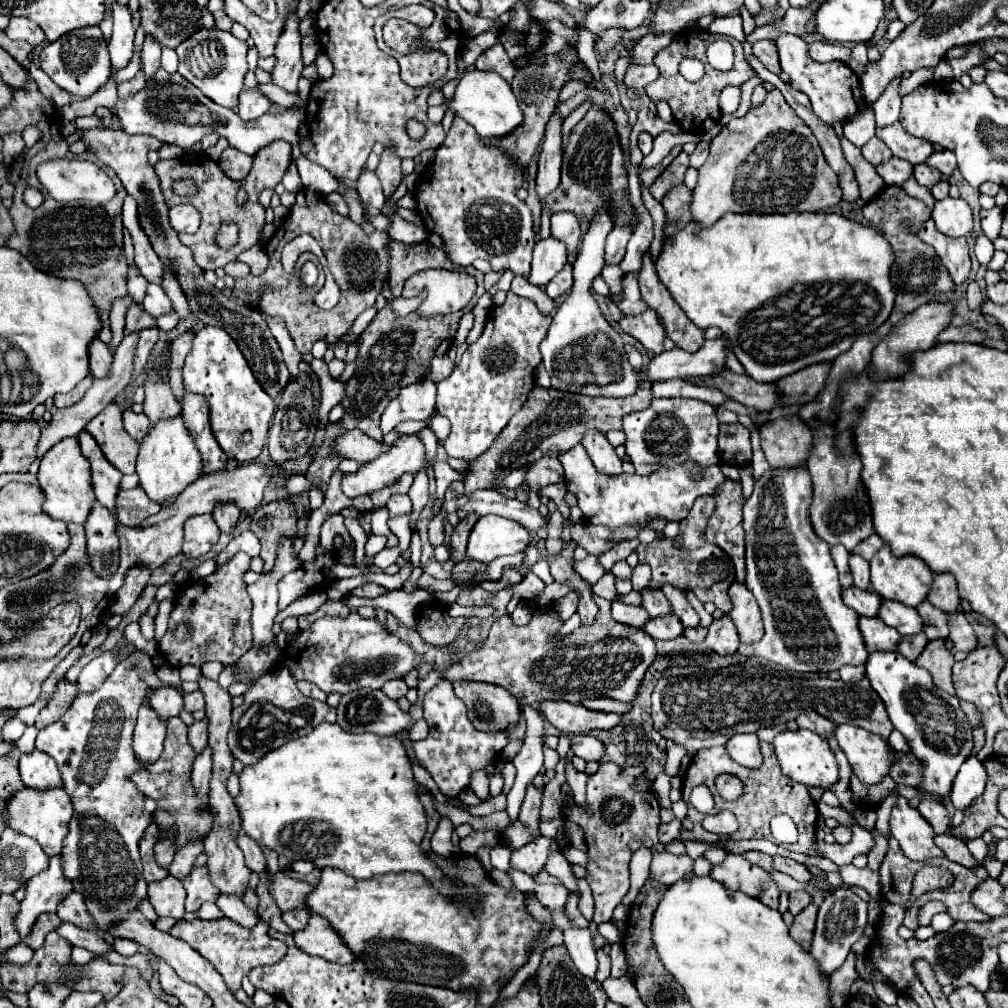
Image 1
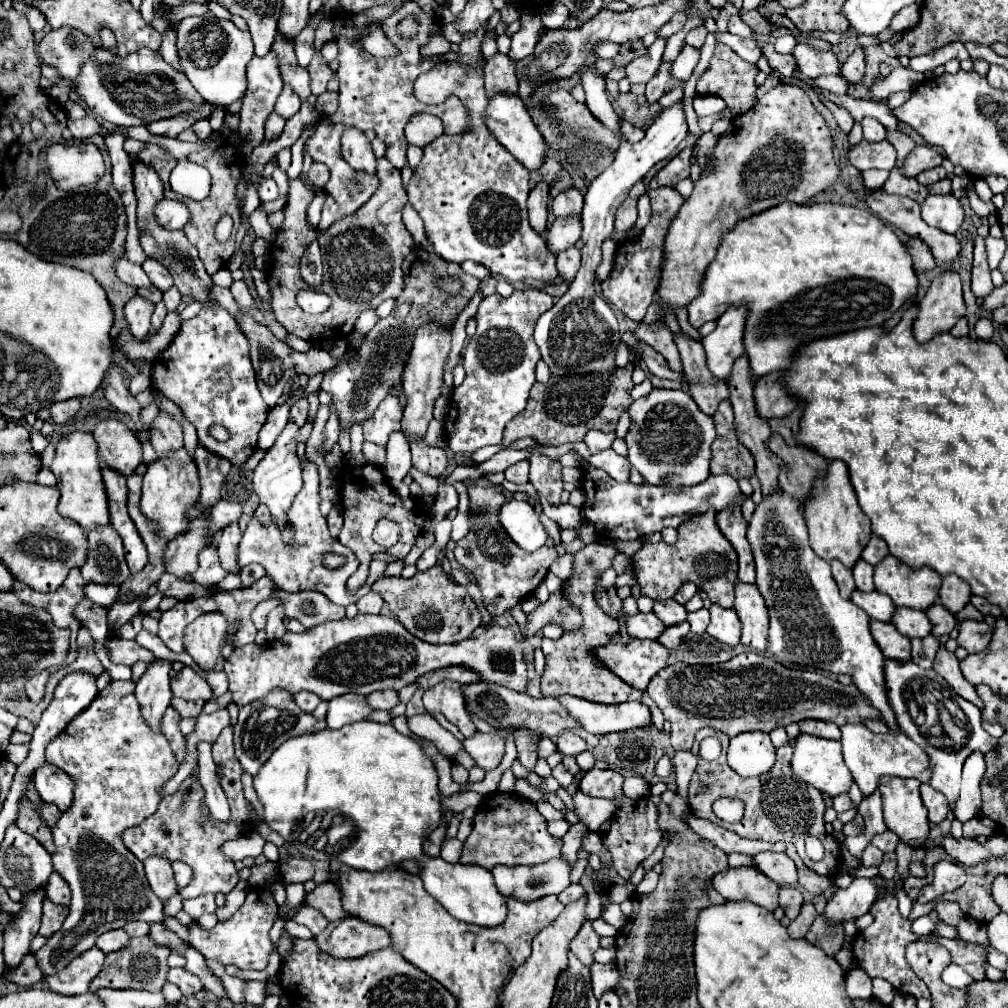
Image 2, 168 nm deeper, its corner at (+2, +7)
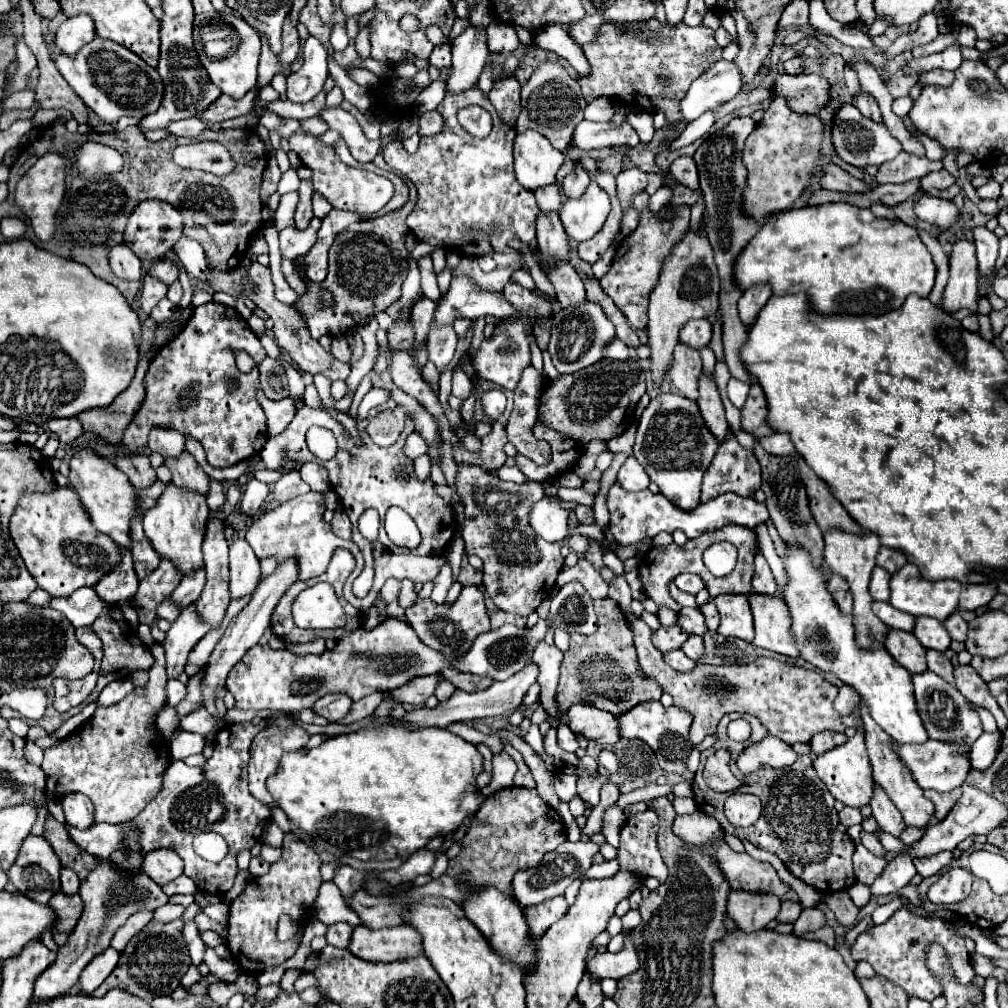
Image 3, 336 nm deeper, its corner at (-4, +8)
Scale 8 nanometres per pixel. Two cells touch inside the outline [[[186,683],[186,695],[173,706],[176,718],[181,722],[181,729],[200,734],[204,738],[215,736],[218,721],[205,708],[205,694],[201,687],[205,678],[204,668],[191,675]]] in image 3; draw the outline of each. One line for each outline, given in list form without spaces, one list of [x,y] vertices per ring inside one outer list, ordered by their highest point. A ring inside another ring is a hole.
[[[200,668],[200,671],[195,672],[189,678],[186,683],[186,695],[173,706],[179,721],[185,719],[187,715],[193,714],[193,711],[205,708],[205,694],[201,690],[205,678],[204,668]]]
[[[206,710],[193,711],[193,714],[189,714],[185,719],[181,720],[181,729],[186,732],[200,734],[204,738],[209,736],[215,736],[218,732],[218,721]]]

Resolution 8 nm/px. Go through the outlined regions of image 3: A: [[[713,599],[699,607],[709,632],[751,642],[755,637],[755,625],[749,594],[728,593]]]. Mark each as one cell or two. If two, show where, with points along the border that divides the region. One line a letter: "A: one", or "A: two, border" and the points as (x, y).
A: two, border (714, 600), (713, 602), (720, 617), (717, 631)

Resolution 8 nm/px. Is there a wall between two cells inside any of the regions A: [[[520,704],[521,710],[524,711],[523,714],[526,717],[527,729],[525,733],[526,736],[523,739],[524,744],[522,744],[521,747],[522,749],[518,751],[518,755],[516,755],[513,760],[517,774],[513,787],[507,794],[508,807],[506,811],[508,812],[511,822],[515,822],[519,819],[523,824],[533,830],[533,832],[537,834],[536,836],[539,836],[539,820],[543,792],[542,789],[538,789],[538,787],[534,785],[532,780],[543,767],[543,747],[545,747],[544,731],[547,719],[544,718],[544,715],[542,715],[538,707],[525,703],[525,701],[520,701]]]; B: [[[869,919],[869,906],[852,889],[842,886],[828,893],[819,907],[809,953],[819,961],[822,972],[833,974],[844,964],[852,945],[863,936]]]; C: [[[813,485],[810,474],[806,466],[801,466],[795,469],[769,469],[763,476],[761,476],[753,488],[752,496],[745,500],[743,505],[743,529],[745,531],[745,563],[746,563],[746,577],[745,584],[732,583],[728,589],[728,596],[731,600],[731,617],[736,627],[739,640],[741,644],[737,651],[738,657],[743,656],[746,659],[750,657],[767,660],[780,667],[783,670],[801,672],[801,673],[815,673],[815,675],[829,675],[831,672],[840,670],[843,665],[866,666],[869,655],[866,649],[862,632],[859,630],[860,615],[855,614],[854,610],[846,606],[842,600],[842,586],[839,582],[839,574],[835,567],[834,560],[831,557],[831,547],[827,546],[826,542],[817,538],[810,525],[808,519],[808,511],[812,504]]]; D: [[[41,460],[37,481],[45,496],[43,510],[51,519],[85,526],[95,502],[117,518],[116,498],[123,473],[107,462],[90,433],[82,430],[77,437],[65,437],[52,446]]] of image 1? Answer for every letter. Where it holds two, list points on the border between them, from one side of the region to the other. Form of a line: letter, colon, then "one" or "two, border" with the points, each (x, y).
A: two, border (531, 782), (525, 787), (517, 818)
B: one
C: two, border (745, 583), (757, 603), (764, 630), (757, 641), (741, 644)
D: two, border (77, 437), (81, 452), (90, 463), (92, 489), (97, 501)

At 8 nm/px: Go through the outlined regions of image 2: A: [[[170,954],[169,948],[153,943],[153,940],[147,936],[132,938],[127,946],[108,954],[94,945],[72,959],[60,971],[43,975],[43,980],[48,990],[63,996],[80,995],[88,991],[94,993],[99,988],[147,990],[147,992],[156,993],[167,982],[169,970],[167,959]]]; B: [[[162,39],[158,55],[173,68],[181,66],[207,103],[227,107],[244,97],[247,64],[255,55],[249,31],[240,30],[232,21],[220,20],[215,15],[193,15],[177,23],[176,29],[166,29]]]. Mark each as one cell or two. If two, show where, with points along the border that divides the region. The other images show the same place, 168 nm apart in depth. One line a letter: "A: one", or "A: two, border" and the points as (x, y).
A: two, border (106, 954), (102, 966), (88, 985), (89, 990)
B: two, border (175, 29), (175, 47), (179, 66)

